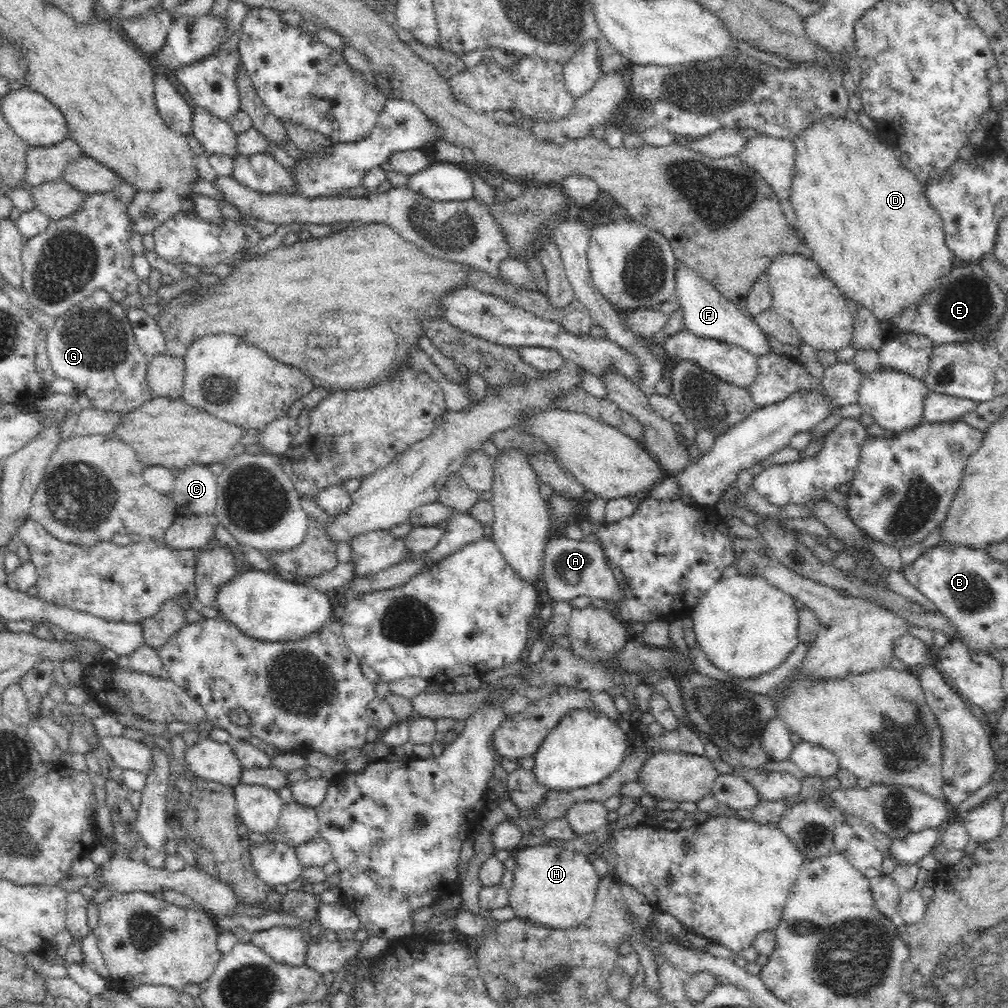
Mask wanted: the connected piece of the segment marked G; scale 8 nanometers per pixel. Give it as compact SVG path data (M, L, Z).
M106 291L96 293L70 307L62 316L55 318L53 326L47 331L46 349L55 376L72 381L75 388L86 395L96 409L126 414L154 398L153 390L147 382L149 359L135 342L126 306L113 301Z

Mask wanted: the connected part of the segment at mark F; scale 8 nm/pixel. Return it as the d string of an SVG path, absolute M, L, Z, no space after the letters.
M676 260L674 276L676 277L675 300L682 308L684 324L688 332L701 338L736 345L757 358L771 352L769 338L759 328L755 319L748 316L733 302L725 299L707 280L686 268L679 260Z

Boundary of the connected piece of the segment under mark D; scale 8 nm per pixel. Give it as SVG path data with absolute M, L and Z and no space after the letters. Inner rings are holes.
M824 116L812 125L810 129L792 141L796 156L794 156L794 176L792 176L789 200L797 216L796 229L801 233L802 239L811 251L811 259L818 263L829 279L835 282L843 296L868 308L878 320L888 322L890 318L898 316L906 308L918 306L930 292L938 288L938 280L946 276L950 268L954 266L955 256L946 244L942 217L935 208L930 206L924 192L924 185L902 164L895 148L883 141L878 134L868 132L860 123L854 123L845 118L836 119L833 116Z

